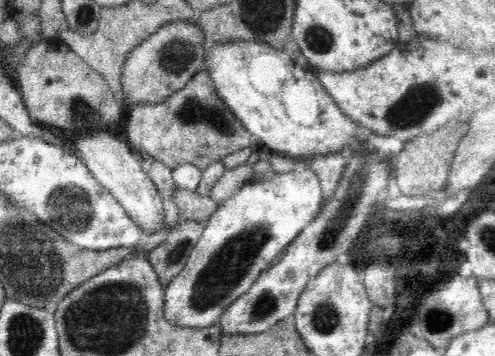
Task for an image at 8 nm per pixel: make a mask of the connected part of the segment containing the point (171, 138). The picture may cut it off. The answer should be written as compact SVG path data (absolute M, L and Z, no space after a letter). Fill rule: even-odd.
M206 68L194 74L183 90L172 94L165 102L136 105L129 109L124 138L130 147L139 157L150 156L171 169L189 163L204 172L210 164L222 161L238 150L252 148L262 151L252 134L248 133L217 94Z

